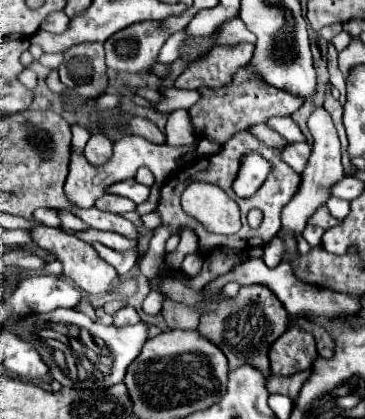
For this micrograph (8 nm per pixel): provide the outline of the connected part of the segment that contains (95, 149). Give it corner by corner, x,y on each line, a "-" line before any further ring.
92,133
90,141
86,143
86,149
84,149
86,159
92,165
102,165
110,159
110,153
112,153
112,141
102,133

